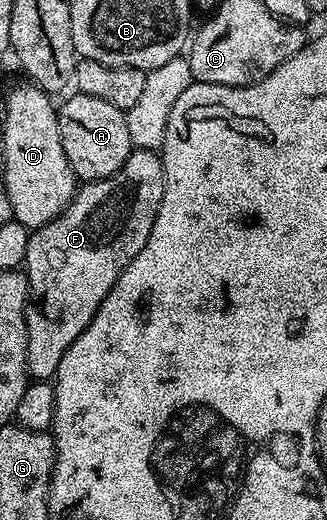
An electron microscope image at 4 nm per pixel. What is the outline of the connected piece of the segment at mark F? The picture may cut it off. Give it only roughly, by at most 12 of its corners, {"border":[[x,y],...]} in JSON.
{"border":[[138,148],[30,231],[27,366],[56,377],[147,246],[164,189]]}

